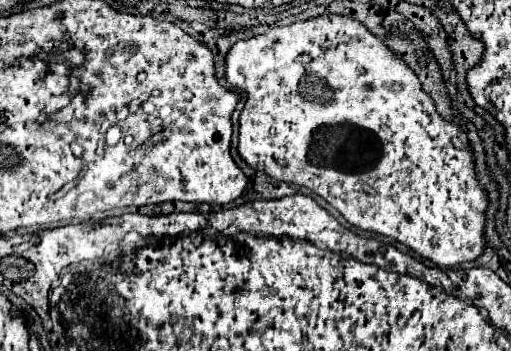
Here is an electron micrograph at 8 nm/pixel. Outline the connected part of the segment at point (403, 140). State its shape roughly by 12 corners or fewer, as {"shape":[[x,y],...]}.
{"shape":[[372,32],[238,40],[238,152],[440,268],[486,246],[466,134]]}

